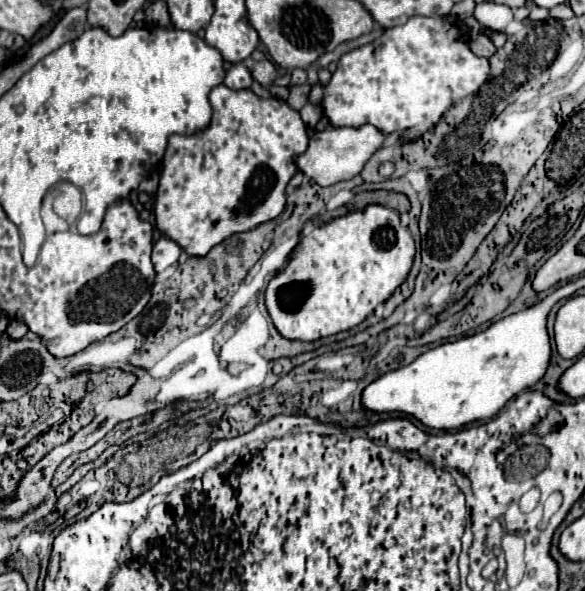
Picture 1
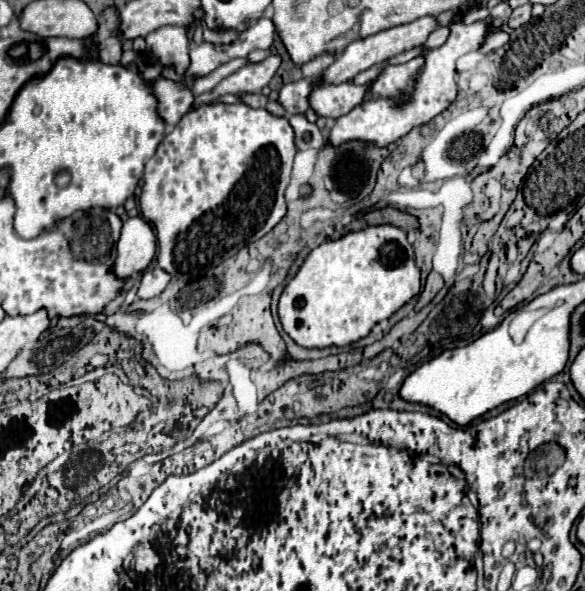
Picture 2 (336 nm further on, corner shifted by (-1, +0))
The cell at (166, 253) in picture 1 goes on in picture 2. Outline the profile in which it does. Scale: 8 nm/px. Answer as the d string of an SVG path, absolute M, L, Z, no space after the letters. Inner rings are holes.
M148 266L144 272L142 272L142 282L140 282L140 288L138 288L138 298L146 300L146 298L156 298L158 294L164 292L164 288L168 286L170 282L170 274L160 270L158 266Z

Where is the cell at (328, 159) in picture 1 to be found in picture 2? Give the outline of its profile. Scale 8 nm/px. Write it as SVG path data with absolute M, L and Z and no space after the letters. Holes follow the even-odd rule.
M454 22L450 26L450 36L448 36L446 44L442 44L436 50L426 52L424 72L422 72L422 76L418 80L418 86L412 94L412 100L408 104L396 104L396 102L392 104L392 100L384 100L384 98L364 100L352 112L336 118L336 122L330 128L330 134L326 138L326 144L342 146L344 142L362 140L362 142L372 142L372 146L384 148L384 146L400 140L402 136L406 136L412 128L430 122L434 116L444 112L456 98L456 80L454 80L456 60L462 54L476 50L482 44L484 38L486 38L486 24L484 22L474 22L474 24L468 24L468 26L462 24L462 22Z

